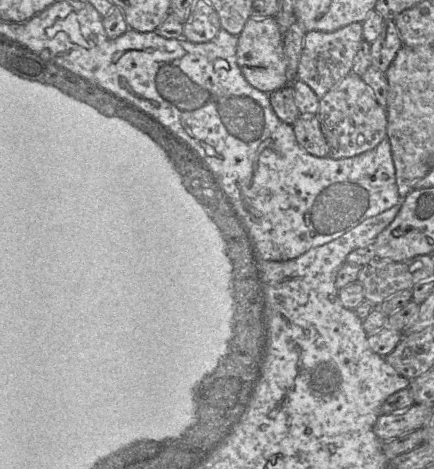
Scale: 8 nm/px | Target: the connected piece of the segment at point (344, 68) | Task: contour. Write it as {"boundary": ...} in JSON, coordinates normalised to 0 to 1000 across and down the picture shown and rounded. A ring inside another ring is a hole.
{"boundary":[[[809,49],[767,68],[705,68],[684,145],[684,168],[707,179],[742,209],[770,181],[811,156],[816,122],[836,85],[834,49]]]}

